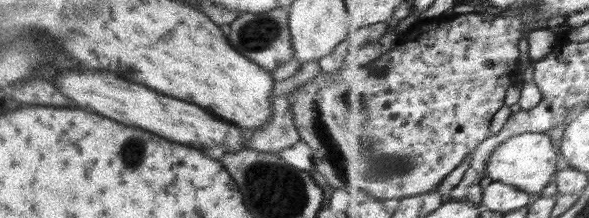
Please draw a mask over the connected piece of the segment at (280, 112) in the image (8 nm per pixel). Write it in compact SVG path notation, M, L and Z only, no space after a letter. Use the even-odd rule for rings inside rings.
M290 92L273 97L272 115L268 123L255 130L244 148L276 153L287 150L302 140L293 122L289 103Z

